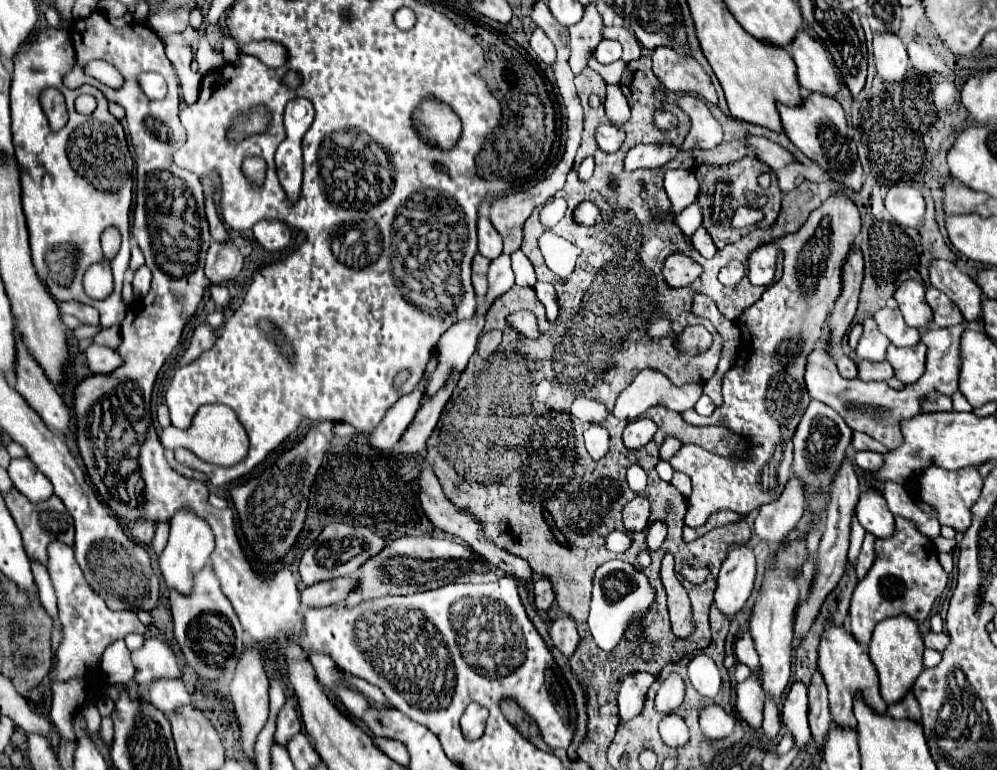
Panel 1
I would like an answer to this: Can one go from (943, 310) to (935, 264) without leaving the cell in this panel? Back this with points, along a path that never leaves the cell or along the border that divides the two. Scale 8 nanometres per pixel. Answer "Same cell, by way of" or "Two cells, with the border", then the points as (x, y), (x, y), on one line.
Two cells, with the border (932, 287), (947, 295), (950, 301), (957, 305), (964, 318), (964, 323)

